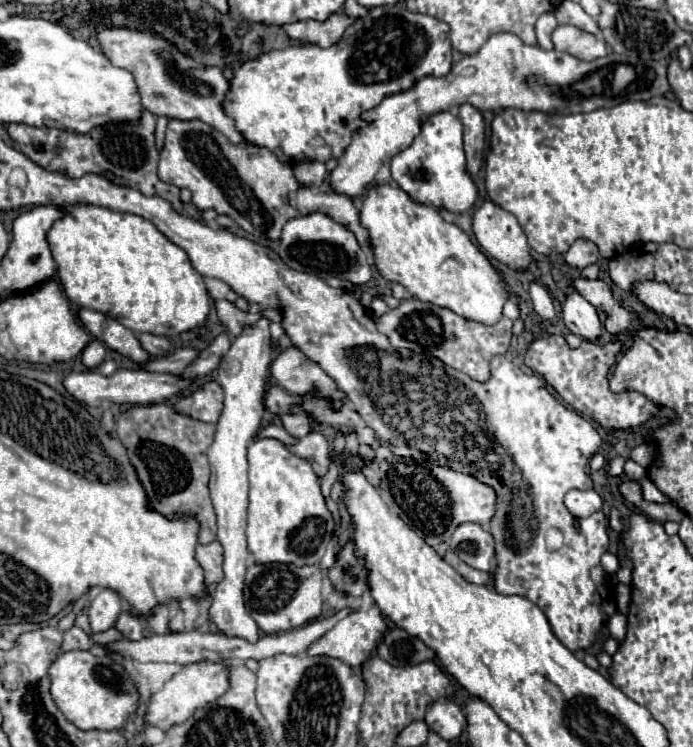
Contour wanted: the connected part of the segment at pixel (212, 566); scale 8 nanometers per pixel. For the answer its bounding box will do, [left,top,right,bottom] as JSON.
[197,540,223,584]

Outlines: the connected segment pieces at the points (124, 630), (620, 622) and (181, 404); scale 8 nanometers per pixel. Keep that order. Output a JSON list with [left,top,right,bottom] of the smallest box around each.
[[115,612,143,640],[607,614,627,636],[175,382,223,424]]

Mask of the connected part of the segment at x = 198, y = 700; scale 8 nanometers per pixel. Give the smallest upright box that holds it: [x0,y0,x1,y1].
[145,660,231,730]

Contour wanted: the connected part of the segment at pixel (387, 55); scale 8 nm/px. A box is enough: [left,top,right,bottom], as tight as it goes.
[223,4,453,162]

